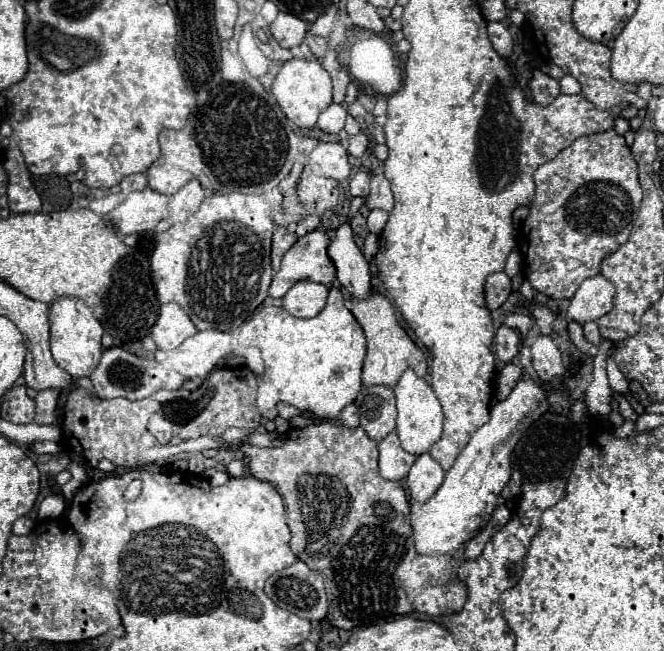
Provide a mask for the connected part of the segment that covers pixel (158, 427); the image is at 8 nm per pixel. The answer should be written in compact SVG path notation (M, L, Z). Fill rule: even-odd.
M155 415L155 417L149 421L147 431L149 431L161 445L171 443L171 439L173 439L173 423L167 421L167 419L161 417L161 415Z

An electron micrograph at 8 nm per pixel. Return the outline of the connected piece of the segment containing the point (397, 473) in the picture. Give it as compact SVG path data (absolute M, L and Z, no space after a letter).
M395 431L379 441L379 473L383 479L401 481L409 473L413 463L415 455L407 453L399 445L399 437Z

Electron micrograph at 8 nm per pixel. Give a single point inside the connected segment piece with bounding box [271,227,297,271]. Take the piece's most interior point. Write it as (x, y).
(283, 239)

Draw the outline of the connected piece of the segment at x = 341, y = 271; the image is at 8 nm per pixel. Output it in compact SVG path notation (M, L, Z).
M353 197L350 203L350 211L347 221L339 225L339 229L331 235L331 243L327 245L327 255L335 265L337 281L355 297L363 299L371 291L371 277L369 277L369 265L355 245L353 231L351 231L351 219L358 213L365 200Z

